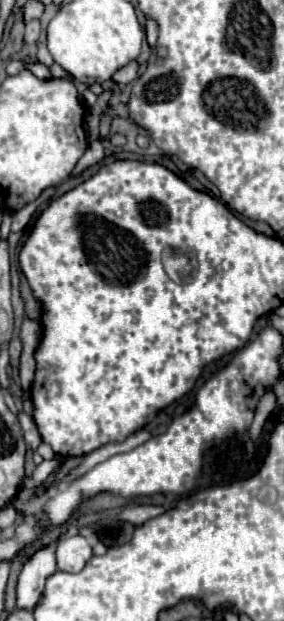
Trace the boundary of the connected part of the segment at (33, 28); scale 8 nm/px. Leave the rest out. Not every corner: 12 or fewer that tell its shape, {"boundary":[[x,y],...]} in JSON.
{"boundary":[[38,20],[26,22],[24,42],[34,44],[40,34]]}

